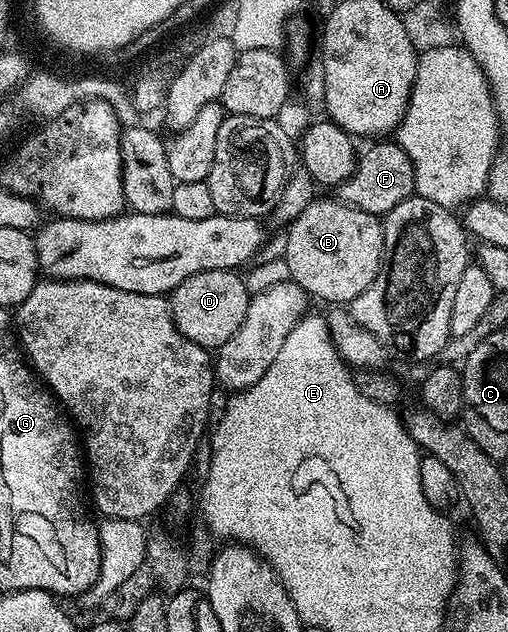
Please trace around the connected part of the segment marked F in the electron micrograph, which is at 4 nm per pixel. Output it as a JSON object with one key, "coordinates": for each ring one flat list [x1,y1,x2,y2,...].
{"coordinates":[[379,139,368,145,371,146,364,153,362,150,358,154,353,175,338,185,337,197,346,205,355,205,361,211,385,215,393,211,397,203,415,193,413,163,394,139]]}

